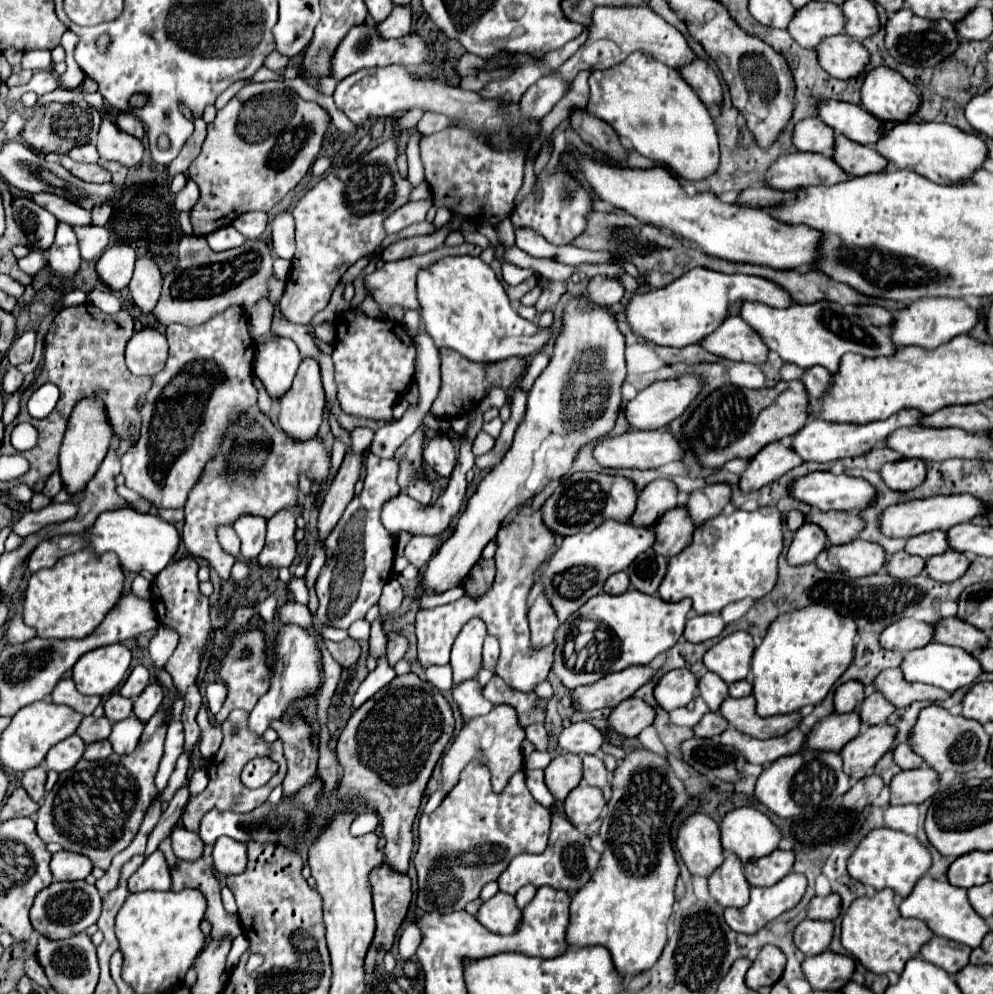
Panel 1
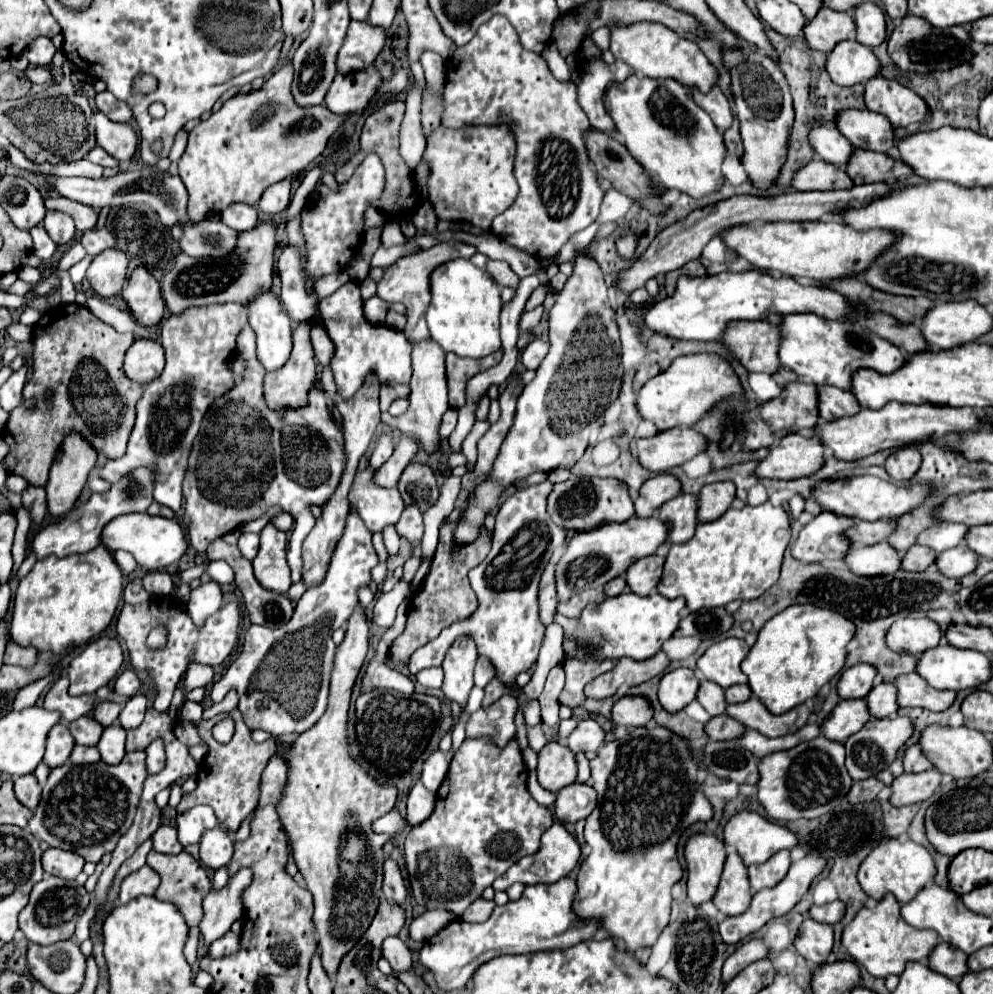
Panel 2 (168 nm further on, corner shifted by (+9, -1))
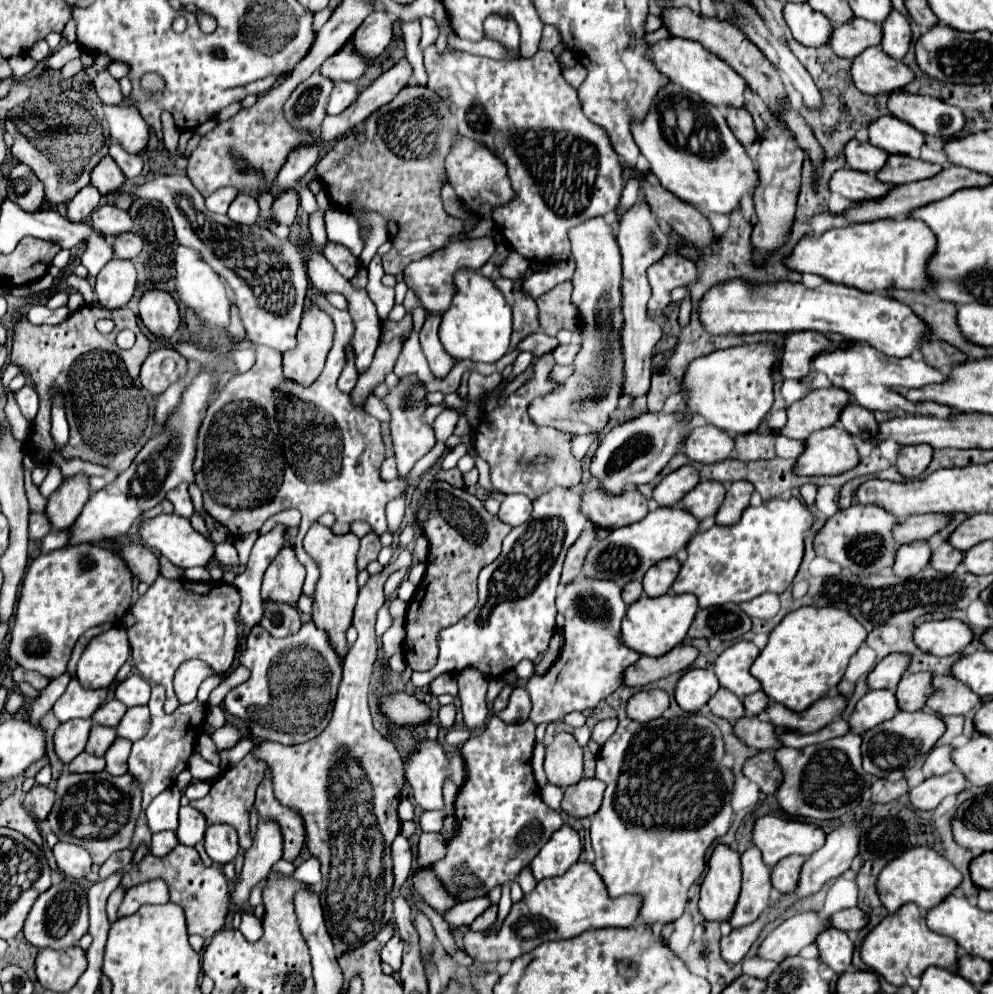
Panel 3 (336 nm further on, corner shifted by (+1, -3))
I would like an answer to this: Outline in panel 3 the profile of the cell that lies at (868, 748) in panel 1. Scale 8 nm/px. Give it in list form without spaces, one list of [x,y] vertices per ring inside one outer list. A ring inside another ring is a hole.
[[[918,710],[918,712],[898,712],[894,718],[874,726],[872,730],[862,734],[862,760],[864,770],[876,778],[888,778],[894,770],[912,768],[920,756],[926,756],[938,738],[944,734],[946,726],[940,716],[934,712]]]

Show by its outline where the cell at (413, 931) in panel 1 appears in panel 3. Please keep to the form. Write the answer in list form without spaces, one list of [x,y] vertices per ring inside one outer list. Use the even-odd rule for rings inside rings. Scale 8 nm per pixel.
[[[488,896],[484,898],[478,898],[478,900],[466,900],[466,902],[460,902],[456,904],[450,912],[444,914],[444,918],[448,920],[450,926],[456,926],[456,928],[462,928],[462,926],[470,926],[474,922],[476,916],[480,916],[486,908],[490,908],[492,902]]]

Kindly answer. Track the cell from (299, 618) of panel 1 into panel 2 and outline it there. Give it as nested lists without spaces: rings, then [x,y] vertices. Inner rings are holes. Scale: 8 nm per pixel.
[[[222,538],[214,540],[206,552],[206,558],[208,560],[224,560],[232,566],[234,574],[236,574],[236,586],[240,588],[242,596],[244,596],[244,604],[246,604],[246,610],[248,610],[248,616],[252,620],[252,624],[260,624],[260,626],[268,626],[268,628],[278,628],[278,626],[284,626],[290,618],[292,618],[292,612],[294,612],[294,604],[290,602],[290,598],[286,594],[274,594],[266,588],[262,588],[254,574],[252,574],[252,562],[246,560],[240,550],[232,544],[226,544]]]

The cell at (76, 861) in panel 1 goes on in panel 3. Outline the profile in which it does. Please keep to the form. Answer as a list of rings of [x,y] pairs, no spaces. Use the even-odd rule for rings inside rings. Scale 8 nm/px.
[[[58,842],[52,848],[52,852],[54,852],[54,858],[56,858],[58,868],[60,868],[62,874],[66,874],[70,878],[76,878],[76,880],[82,880],[90,872],[92,858],[82,846]]]

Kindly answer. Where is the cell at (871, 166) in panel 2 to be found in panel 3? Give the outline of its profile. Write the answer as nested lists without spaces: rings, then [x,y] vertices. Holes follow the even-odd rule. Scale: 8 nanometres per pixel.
[[[890,156],[886,166],[876,174],[876,178],[880,182],[890,182],[890,184],[910,184],[932,178],[940,170],[942,170],[940,164],[914,160],[910,156]]]

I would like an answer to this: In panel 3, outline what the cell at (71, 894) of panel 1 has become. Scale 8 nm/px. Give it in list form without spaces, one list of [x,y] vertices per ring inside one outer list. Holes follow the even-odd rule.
[[[62,880],[50,886],[32,906],[26,924],[24,936],[36,948],[54,948],[64,950],[76,946],[78,940],[88,932],[88,900],[84,890],[74,880]]]

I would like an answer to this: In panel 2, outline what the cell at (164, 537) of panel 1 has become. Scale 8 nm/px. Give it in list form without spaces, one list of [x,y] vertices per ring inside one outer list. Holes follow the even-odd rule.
[[[146,512],[124,514],[124,516],[114,518],[102,530],[102,544],[110,552],[116,552],[116,550],[130,552],[142,570],[162,570],[178,562],[180,556],[186,552],[186,538],[184,538],[182,526],[176,520],[168,520],[162,516],[150,516]]]

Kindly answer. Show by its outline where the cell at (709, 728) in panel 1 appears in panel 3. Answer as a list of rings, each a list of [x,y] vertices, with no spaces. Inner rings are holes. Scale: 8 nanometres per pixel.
[[[744,716],[734,724],[734,732],[740,740],[744,740],[748,746],[756,750],[768,750],[768,748],[780,748],[776,726],[770,722],[760,720],[758,716]]]

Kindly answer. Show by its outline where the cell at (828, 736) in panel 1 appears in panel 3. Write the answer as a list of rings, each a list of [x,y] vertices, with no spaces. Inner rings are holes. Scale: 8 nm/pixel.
[[[870,690],[862,700],[858,700],[850,716],[850,732],[864,734],[866,730],[890,720],[898,712],[898,700],[894,690]]]

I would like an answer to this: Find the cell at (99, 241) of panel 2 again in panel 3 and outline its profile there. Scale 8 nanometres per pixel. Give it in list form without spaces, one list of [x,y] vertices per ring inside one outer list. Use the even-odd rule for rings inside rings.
[[[126,232],[126,234],[120,234],[116,236],[114,240],[114,254],[116,258],[122,258],[122,260],[132,260],[136,258],[140,252],[142,252],[142,238],[138,234],[132,234],[132,232]]]

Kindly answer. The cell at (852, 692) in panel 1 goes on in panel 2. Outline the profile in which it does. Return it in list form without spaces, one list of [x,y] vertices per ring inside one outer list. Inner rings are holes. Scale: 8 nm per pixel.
[[[856,664],[848,670],[838,680],[838,696],[840,700],[850,700],[850,698],[864,698],[876,678],[876,670],[870,664]]]

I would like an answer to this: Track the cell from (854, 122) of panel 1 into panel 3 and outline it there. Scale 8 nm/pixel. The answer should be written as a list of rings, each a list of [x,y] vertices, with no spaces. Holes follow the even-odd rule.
[[[882,116],[874,120],[868,126],[868,132],[870,132],[870,144],[884,148],[888,154],[906,154],[912,158],[920,158],[920,148],[924,146],[924,134],[918,132],[914,126],[898,120],[896,116]]]

